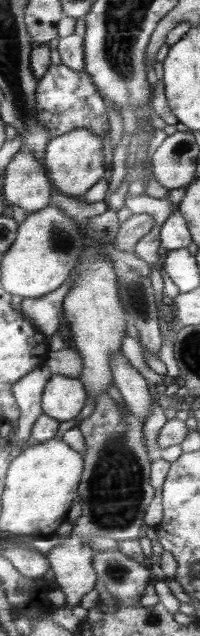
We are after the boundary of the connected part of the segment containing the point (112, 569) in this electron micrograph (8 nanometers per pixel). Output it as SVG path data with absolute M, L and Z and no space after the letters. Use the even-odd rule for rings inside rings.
M119 549L97 551L96 556L92 559L95 566L95 572L102 582L104 588L112 596L119 600L119 604L125 607L138 606L140 599L143 598L144 591L147 590L147 581L150 580L150 569L147 563L140 564L130 557L123 554Z

